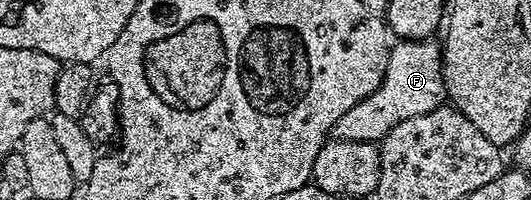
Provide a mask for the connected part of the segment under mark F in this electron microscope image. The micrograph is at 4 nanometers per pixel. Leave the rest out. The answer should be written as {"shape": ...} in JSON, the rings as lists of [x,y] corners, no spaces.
{"shape":[[[434,38],[399,39],[389,53],[389,65],[381,85],[369,97],[357,101],[333,125],[331,135],[345,141],[365,141],[378,144],[393,129],[409,117],[421,117],[433,109],[444,106],[443,57],[440,44]]]}

